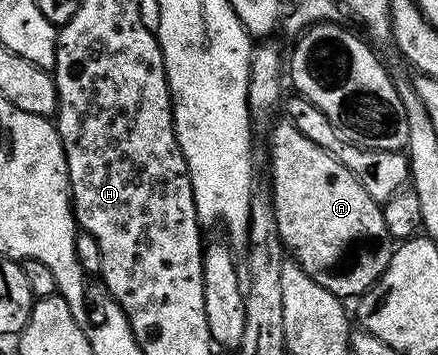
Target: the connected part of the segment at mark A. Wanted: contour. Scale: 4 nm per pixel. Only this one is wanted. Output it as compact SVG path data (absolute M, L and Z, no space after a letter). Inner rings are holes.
M281 121L270 131L270 191L268 198L274 208L274 220L283 248L292 254L293 262L302 266L304 273L324 285L328 293L338 296L343 301L361 297L376 280L388 269L390 255L395 244L384 225L382 204L368 197L368 189L332 153L320 149L316 141L308 141L296 125Z

